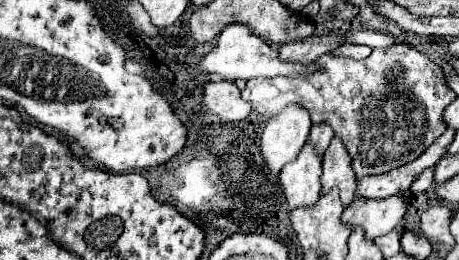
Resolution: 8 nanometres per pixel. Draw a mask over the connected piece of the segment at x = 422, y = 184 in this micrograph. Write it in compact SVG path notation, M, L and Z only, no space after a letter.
M427 168L427 170L423 170L419 176L417 176L417 180L411 184L411 192L413 194L419 194L419 192L425 192L425 190L429 190L431 188L431 184L433 184L433 168Z

